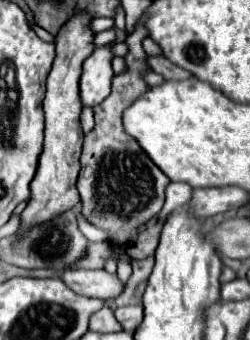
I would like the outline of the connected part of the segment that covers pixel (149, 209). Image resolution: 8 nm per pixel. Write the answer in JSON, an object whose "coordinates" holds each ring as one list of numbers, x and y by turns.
{"coordinates":[[138,24,134,34,126,38,130,48,126,54,126,74,114,76,110,96,94,108,94,128,84,134,84,148,80,156,82,168,78,176,78,192,82,198,80,214,90,224,106,232,120,232,120,228,124,228,124,232,136,232,136,228,144,228,148,222,156,220,164,206,164,188,170,184,170,178,148,158,140,144,126,134,122,124,124,108,150,88,144,80,144,74,150,70,148,64,144,64,144,38,148,38,148,28,144,24]]}

